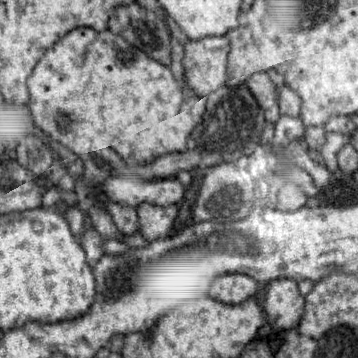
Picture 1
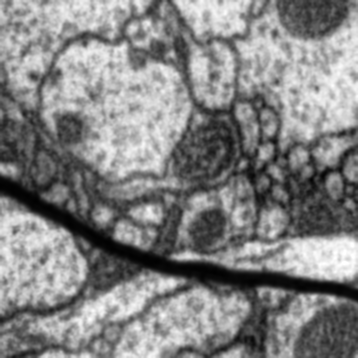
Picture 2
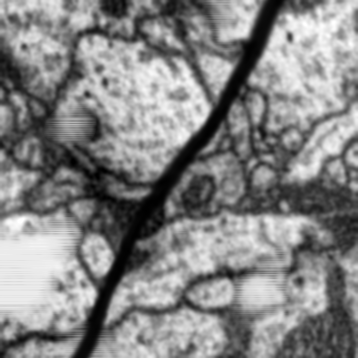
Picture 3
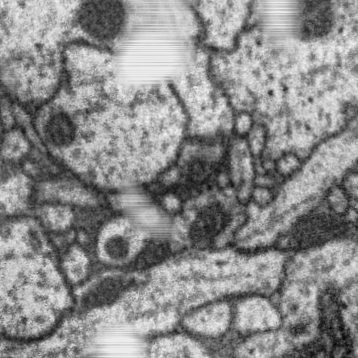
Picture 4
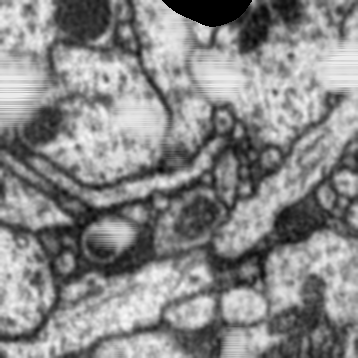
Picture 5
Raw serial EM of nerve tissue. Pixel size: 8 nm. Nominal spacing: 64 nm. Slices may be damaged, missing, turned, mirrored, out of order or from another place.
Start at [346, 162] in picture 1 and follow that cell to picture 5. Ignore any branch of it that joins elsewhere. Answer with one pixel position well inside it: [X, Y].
[327, 199]

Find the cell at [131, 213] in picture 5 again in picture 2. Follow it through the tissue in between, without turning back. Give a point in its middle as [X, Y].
[154, 213]

